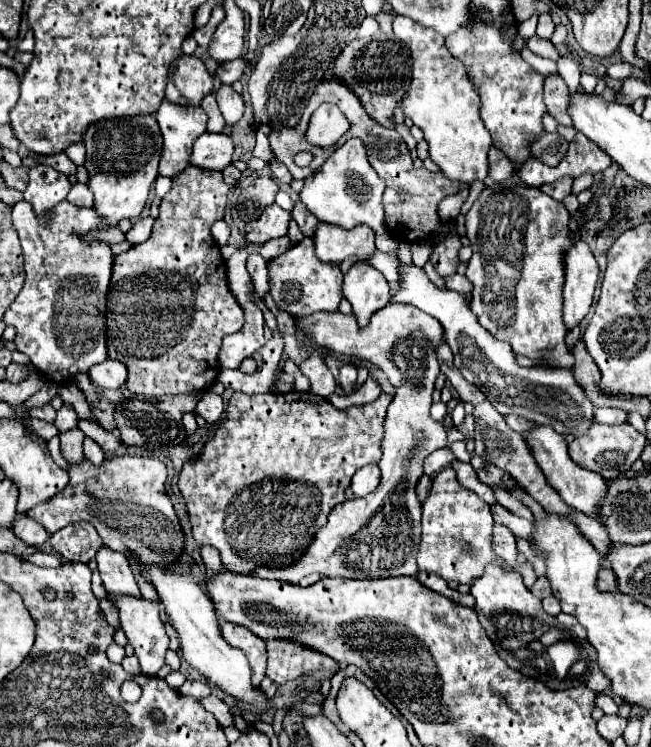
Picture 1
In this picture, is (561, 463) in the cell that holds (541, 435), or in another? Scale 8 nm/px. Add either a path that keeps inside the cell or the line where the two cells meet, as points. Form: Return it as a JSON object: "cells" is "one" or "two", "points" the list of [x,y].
{"cells":"one","points":[[554,448]]}

